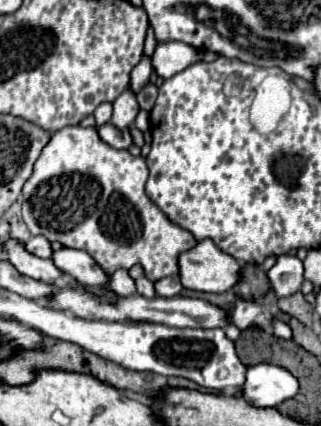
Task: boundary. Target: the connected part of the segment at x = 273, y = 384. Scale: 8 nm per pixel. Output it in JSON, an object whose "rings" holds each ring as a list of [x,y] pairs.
{"rings":[[[268,363],[246,367],[244,387],[238,389],[238,395],[246,397],[254,407],[278,407],[282,401],[292,399],[296,393],[296,377],[290,371]]]}

